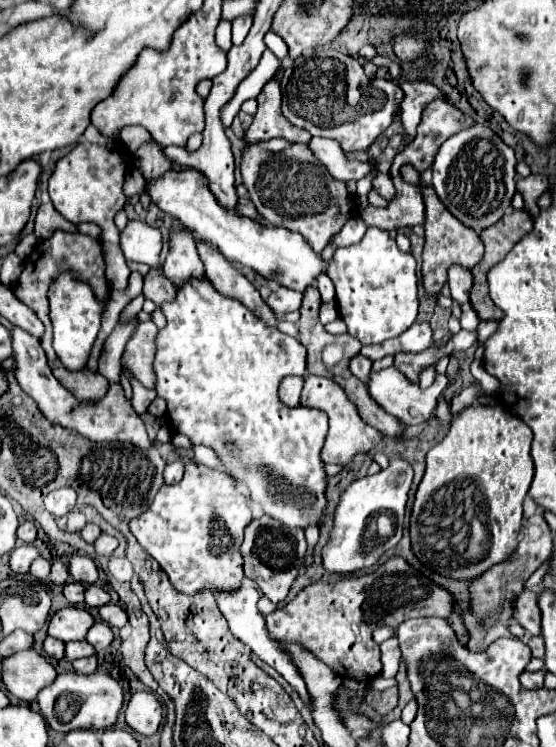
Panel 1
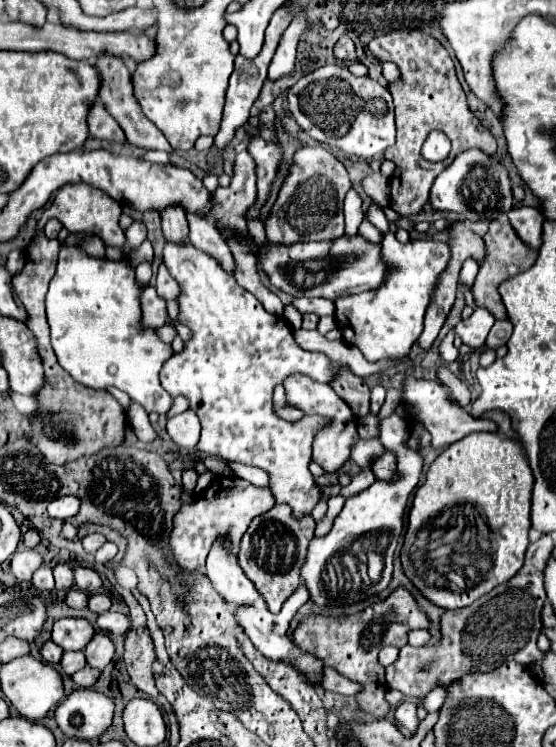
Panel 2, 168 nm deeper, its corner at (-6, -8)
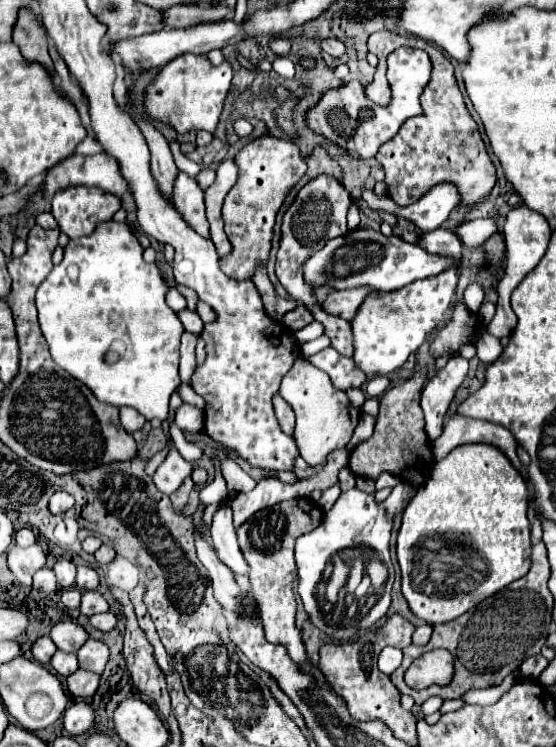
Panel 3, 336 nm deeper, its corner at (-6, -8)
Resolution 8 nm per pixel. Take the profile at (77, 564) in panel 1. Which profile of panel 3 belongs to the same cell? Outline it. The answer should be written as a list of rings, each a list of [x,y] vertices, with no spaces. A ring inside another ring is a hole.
[[[78,566],[76,586],[78,586],[82,592],[96,590],[96,586],[98,586],[98,572],[96,572],[94,568],[90,568],[90,566]]]

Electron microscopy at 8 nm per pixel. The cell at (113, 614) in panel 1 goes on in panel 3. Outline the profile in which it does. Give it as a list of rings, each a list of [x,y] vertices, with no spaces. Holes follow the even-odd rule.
[[[104,612],[104,614],[94,614],[90,616],[90,624],[102,632],[110,632],[116,626],[118,618],[112,612]]]

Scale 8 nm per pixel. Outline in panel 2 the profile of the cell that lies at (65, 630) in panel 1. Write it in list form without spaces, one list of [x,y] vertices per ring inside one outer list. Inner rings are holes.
[[[62,618],[52,628],[52,640],[64,650],[82,650],[94,634],[94,626],[84,618]]]

